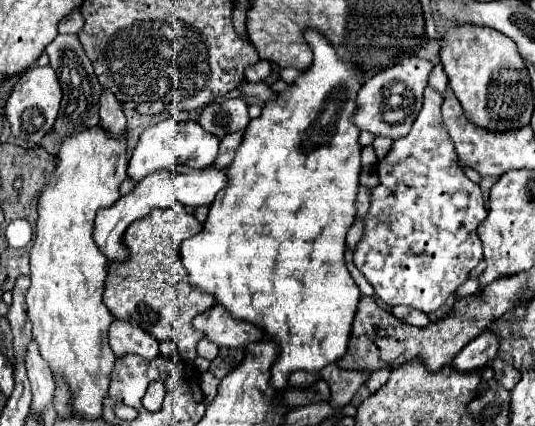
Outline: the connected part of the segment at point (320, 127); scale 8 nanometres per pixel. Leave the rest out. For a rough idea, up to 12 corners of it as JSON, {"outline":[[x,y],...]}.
{"outline":[[319,32],[181,246],[291,372],[345,356],[363,76]]}

